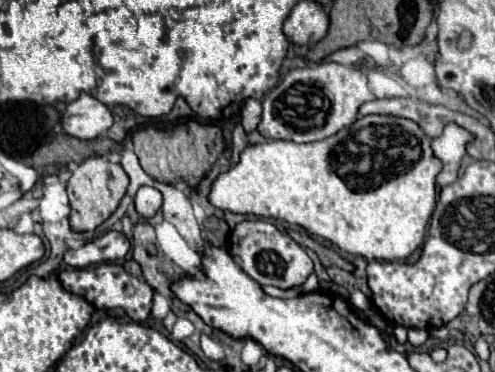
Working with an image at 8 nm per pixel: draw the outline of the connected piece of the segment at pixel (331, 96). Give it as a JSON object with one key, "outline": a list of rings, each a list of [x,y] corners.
{"outline":[[[318,63],[316,67],[292,69],[270,93],[266,93],[266,101],[262,99],[262,121],[258,131],[266,139],[294,143],[322,141],[352,125],[358,117],[358,109],[374,99],[376,97],[368,87],[368,77],[356,67]]]}

